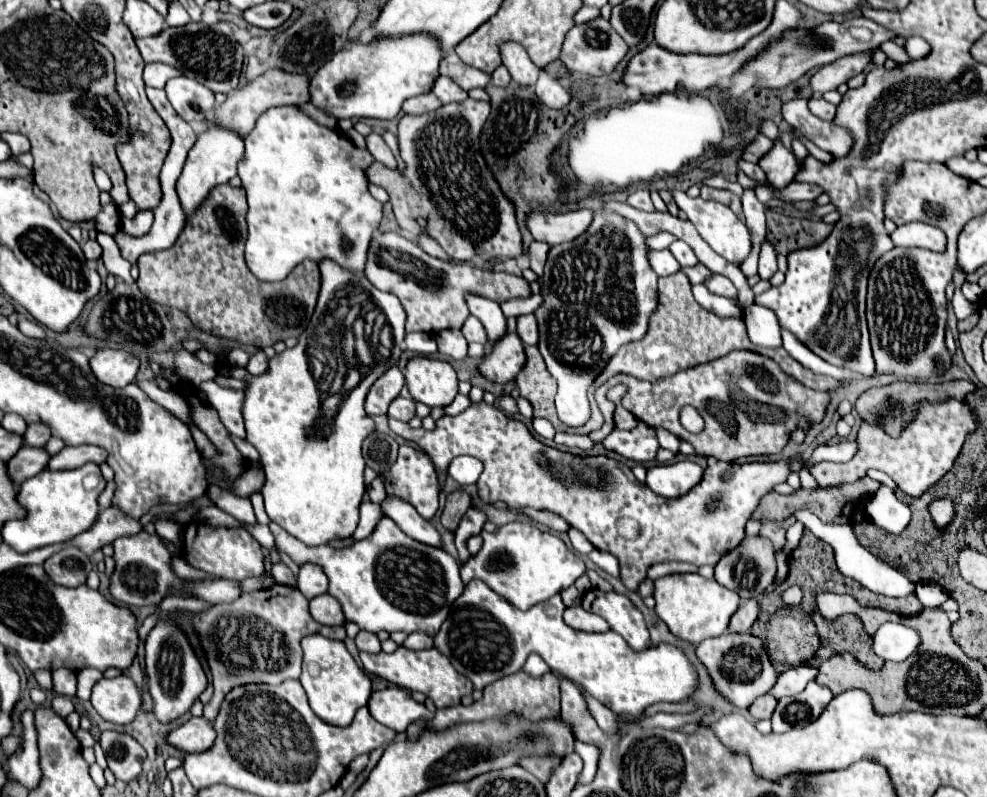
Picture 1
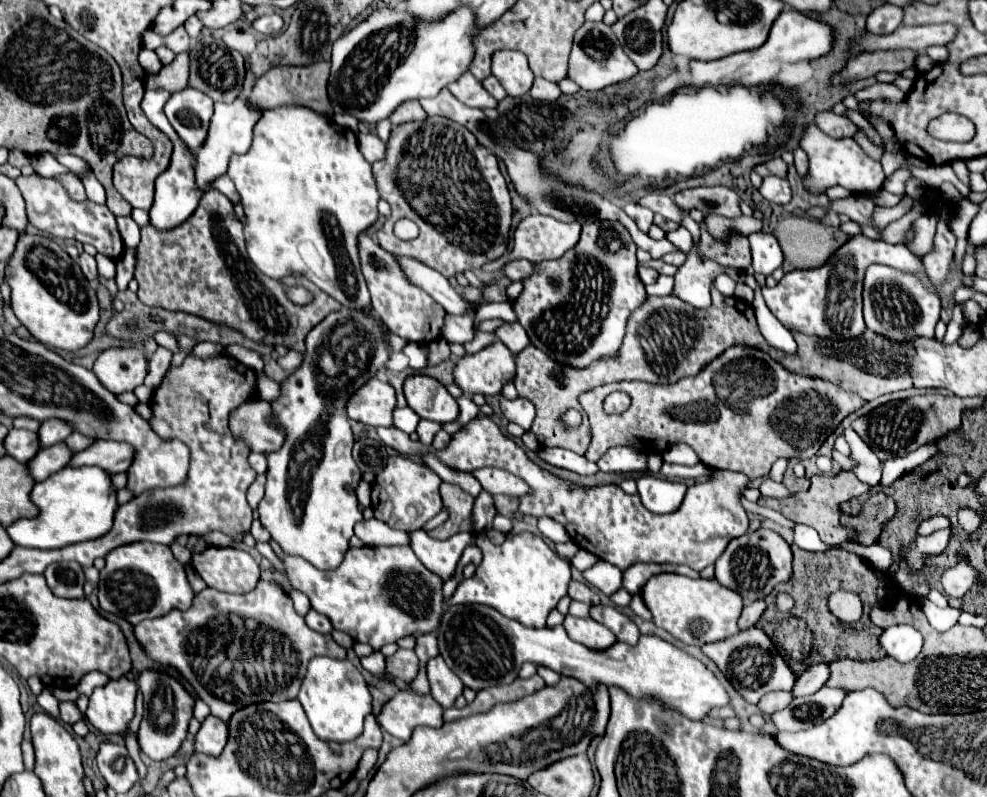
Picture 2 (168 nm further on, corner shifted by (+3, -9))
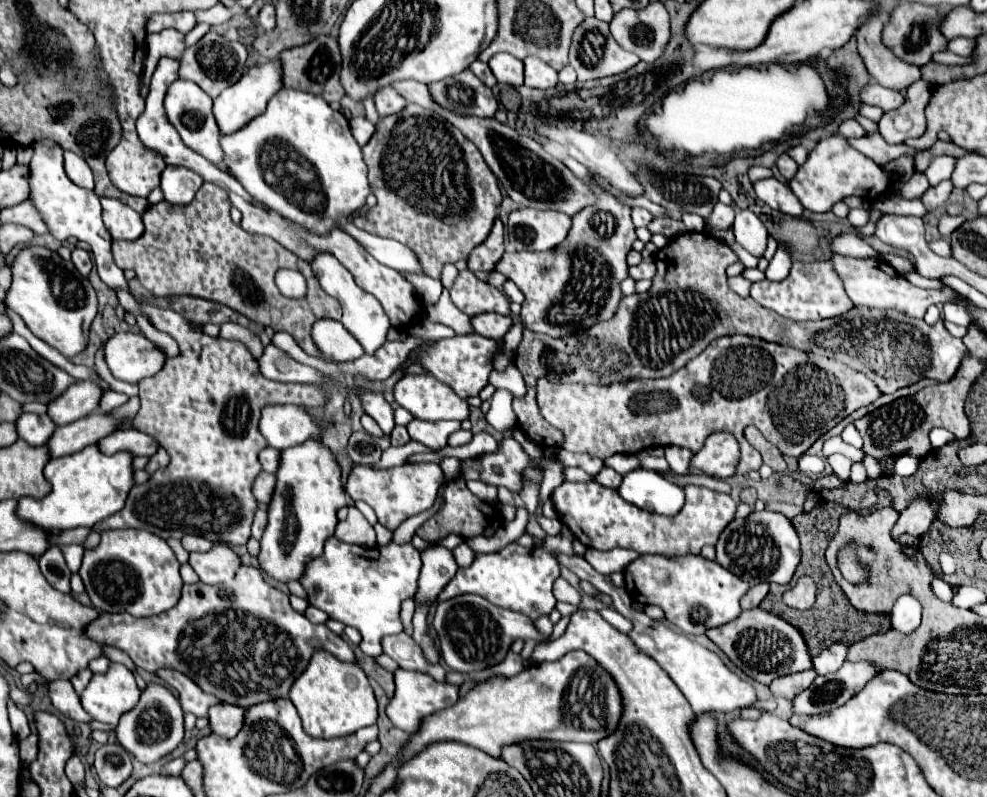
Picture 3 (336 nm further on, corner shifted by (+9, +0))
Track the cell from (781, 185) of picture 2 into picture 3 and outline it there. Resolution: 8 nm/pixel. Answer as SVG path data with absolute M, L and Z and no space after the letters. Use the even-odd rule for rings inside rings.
M771 177L771 179L757 181L753 185L755 185L757 197L763 203L767 203L771 209L781 211L781 213L791 215L791 217L801 217L803 215L803 205L799 203L799 199L795 197L795 193L791 191L791 187L785 181L779 181L777 177Z

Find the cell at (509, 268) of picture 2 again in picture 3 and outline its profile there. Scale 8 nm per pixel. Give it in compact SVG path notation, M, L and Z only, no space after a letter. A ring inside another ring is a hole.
M497 217L495 219L495 225L489 233L489 237L477 245L471 255L467 257L467 267L471 271L493 271L495 269L495 263L501 259L501 255L505 253L504 245L505 228L501 219Z

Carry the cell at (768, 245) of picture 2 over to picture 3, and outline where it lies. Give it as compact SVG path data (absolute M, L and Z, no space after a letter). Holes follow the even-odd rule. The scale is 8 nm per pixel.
M737 211L733 235L739 245L743 245L755 257L763 257L767 247L767 229L761 219L751 211Z

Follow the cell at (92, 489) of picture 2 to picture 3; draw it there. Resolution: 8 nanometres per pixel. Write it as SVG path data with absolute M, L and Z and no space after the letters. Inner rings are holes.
M89 445L83 451L71 453L67 457L51 459L45 467L45 477L51 483L51 493L43 499L19 499L17 515L29 523L43 529L75 529L93 527L95 523L117 513L131 487L133 479L133 457L129 451L119 451L115 455L105 455L97 445Z

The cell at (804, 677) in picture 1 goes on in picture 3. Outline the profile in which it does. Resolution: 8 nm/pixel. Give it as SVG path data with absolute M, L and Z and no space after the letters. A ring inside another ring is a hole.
M835 643L835 645L831 645L829 649L825 649L819 657L813 659L813 669L815 669L819 675L833 673L833 671L837 671L837 669L845 663L845 657L847 657L847 645Z

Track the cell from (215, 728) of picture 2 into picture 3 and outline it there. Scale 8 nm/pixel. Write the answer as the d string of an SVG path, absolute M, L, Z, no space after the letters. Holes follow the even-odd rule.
M227 703L213 705L209 709L209 727L217 735L235 737L243 727L243 715L245 715L245 707L235 707Z

